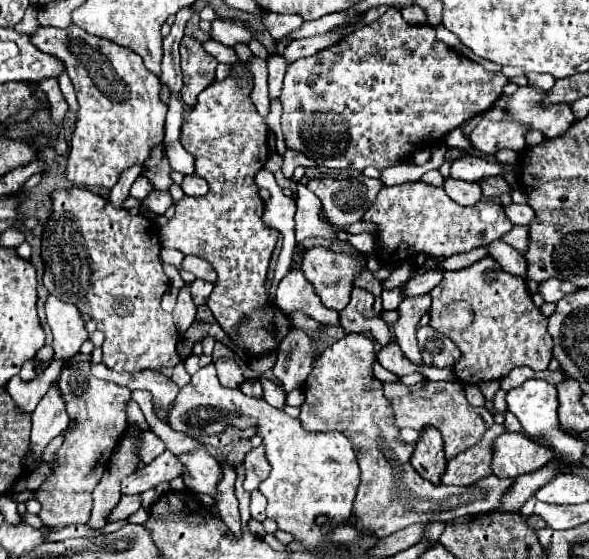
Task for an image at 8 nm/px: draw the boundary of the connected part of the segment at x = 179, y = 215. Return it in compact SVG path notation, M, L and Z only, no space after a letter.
M243 62L233 64L233 70L229 78L223 82L213 82L209 88L205 88L199 94L199 100L191 114L185 118L183 130L181 130L181 144L183 148L193 154L195 158L195 174L205 178L209 184L209 192L205 196L197 198L183 198L175 206L175 216L169 220L167 226L161 228L161 244L165 248L181 250L183 254L193 254L199 258L205 258L213 270L217 272L215 288L207 300L207 306L211 308L215 320L223 328L223 332L231 338L235 346L239 346L245 352L251 352L253 358L259 358L267 352L277 352L281 340L291 332L289 316L271 300L267 290L267 270L273 254L273 246L277 244L279 232L273 228L267 228L261 220L263 214L263 200L259 198L259 188L253 182L253 176L263 168L269 148L267 148L267 124L265 118L257 114L253 102L249 100L253 76L249 68Z

